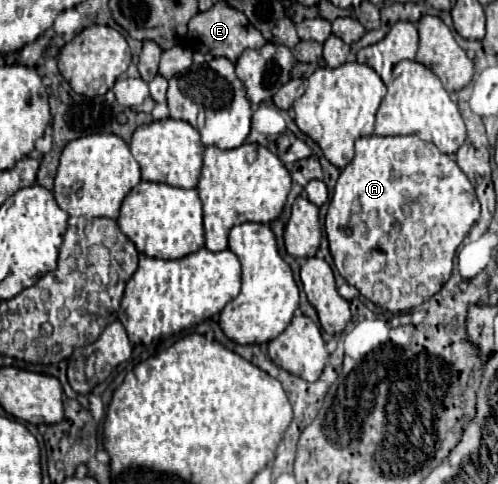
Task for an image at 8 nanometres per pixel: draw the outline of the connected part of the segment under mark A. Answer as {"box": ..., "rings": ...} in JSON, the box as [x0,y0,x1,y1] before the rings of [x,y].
{"box":[324,134,481,312],"rings":[[[371,134],[371,136],[359,138],[355,142],[355,158],[347,164],[345,170],[341,170],[341,176],[335,184],[333,198],[329,202],[324,226],[326,236],[329,238],[329,248],[331,248],[331,254],[333,254],[333,262],[339,270],[339,274],[347,280],[347,284],[355,286],[367,300],[381,306],[383,310],[407,312],[407,310],[423,304],[431,296],[435,296],[443,288],[443,284],[449,280],[449,276],[453,272],[455,252],[457,252],[459,244],[463,242],[463,238],[469,234],[471,226],[477,222],[479,214],[481,214],[481,206],[479,206],[479,200],[475,196],[473,184],[469,182],[465,172],[457,166],[457,162],[451,156],[439,152],[435,148],[435,144],[427,144],[427,142],[419,140],[419,136],[375,136],[375,134]]]}

